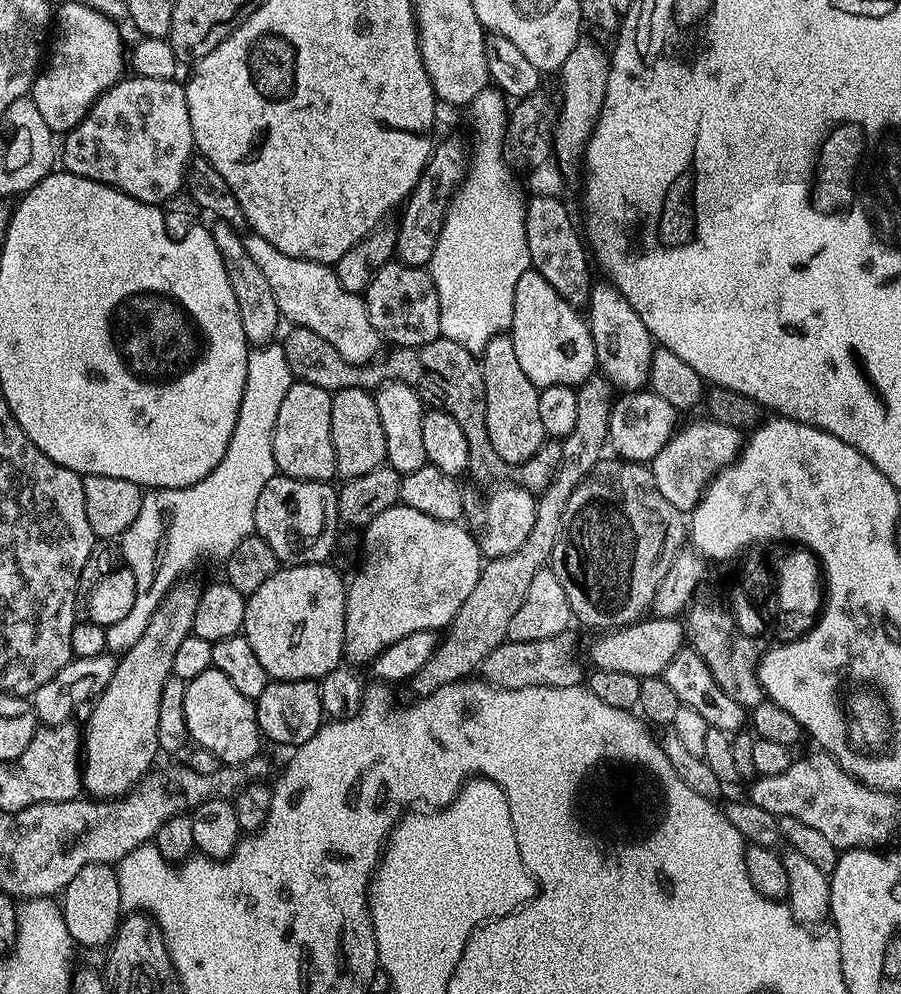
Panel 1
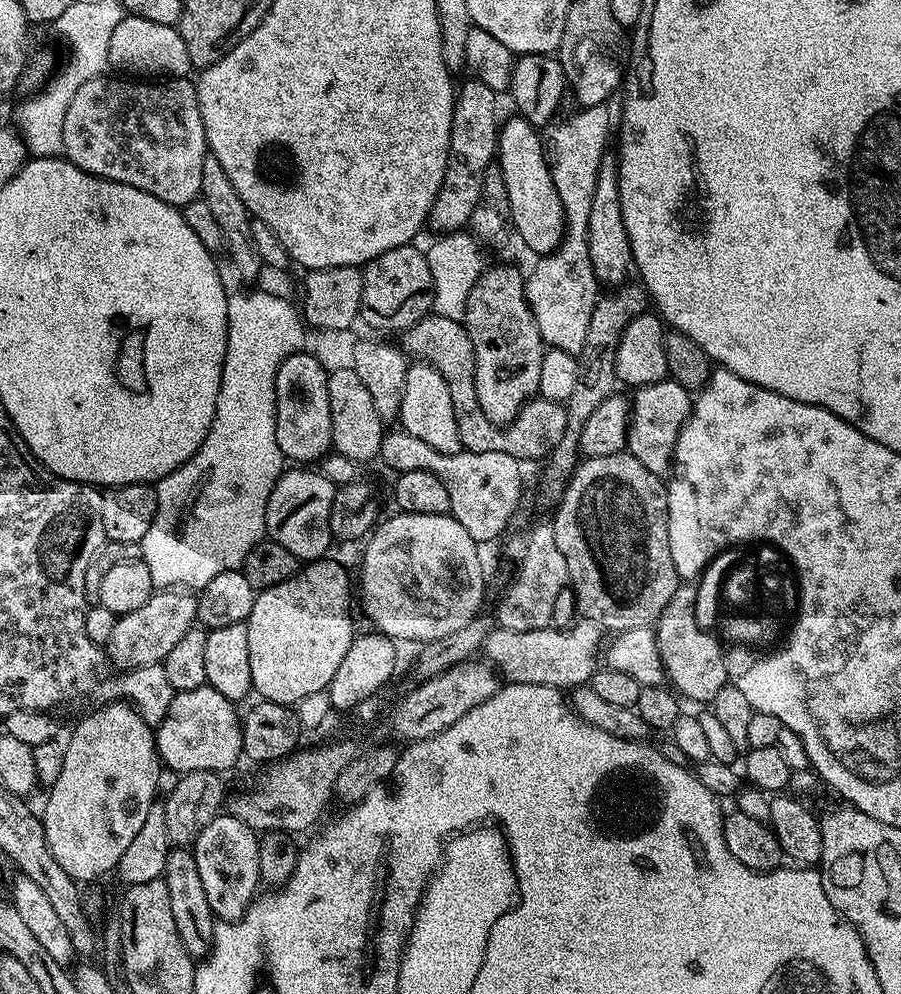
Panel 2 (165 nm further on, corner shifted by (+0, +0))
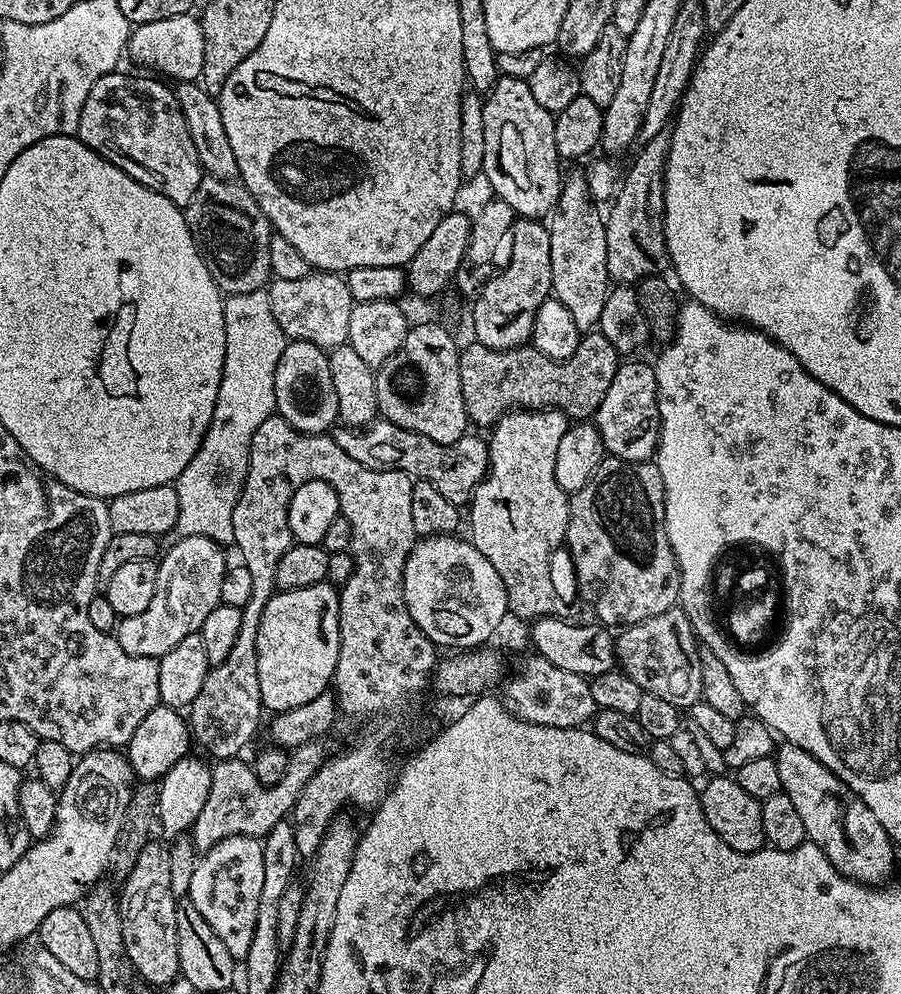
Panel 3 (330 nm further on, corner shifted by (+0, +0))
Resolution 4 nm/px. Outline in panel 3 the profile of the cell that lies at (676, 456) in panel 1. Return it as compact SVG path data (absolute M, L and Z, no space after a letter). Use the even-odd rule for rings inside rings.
M632 358L629 362L621 363L620 369L614 374L614 382L610 382L610 390L606 390L606 398L602 398L602 406L598 406L596 415L594 417L594 423L596 428L600 432L600 437L604 443L605 453L609 457L615 458L617 460L629 460L632 464L639 464L641 462L648 462L655 457L657 447L660 442L660 415L658 414L658 390L656 389L656 370L651 363L643 364L642 361L636 360L640 358Z

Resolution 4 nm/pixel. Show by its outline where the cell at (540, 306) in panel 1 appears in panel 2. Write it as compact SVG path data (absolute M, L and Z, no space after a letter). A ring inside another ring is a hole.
M595 104L589 108L581 107L579 109L580 116L572 116L569 120L562 121L561 124L559 124L559 122L553 123L550 128L552 133L550 133L549 136L546 136L546 139L544 140L544 155L548 157L548 169L554 178L554 190L558 190L558 198L562 198L562 210L564 211L564 237L562 238L562 242L554 251L548 252L544 256L539 257L539 259L535 261L537 264L534 265L532 269L527 269L524 289L526 290L528 305L534 314L534 322L538 326L538 334L544 339L545 345L547 345L548 348L566 350L573 354L579 354L582 350L582 342L586 342L586 330L590 327L590 314L594 314L594 306L602 292L602 285L600 281L597 280L596 275L594 274L594 266L590 262L588 227L590 226L590 209L594 202L594 190L598 190L598 170L602 166L602 158L609 151L608 139L610 139L611 136L613 139L614 136L614 116L611 116L611 114L607 112L608 110L609 109L602 104Z

